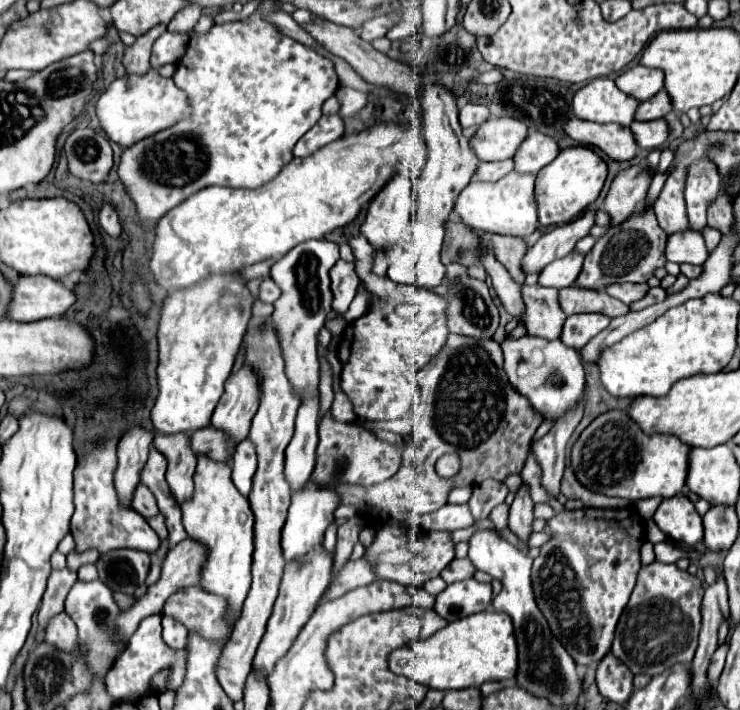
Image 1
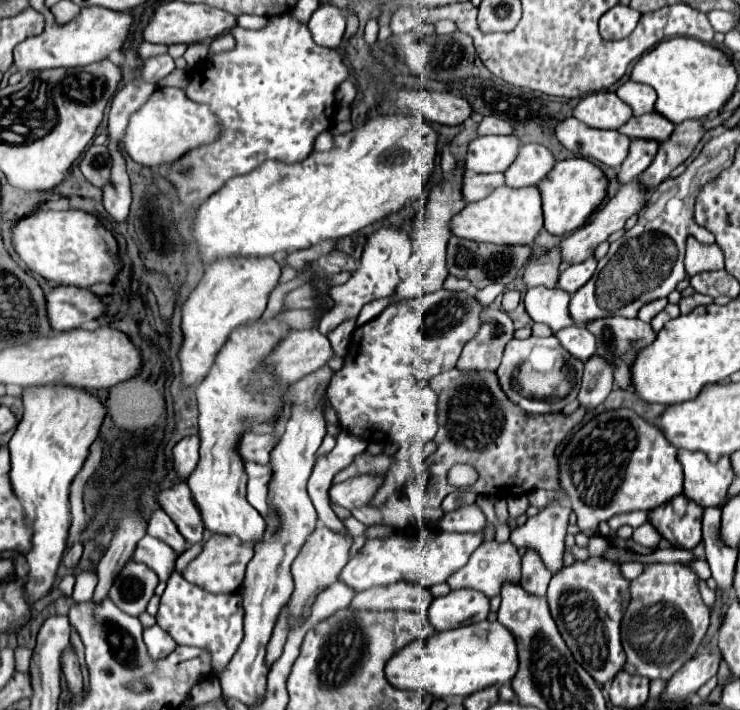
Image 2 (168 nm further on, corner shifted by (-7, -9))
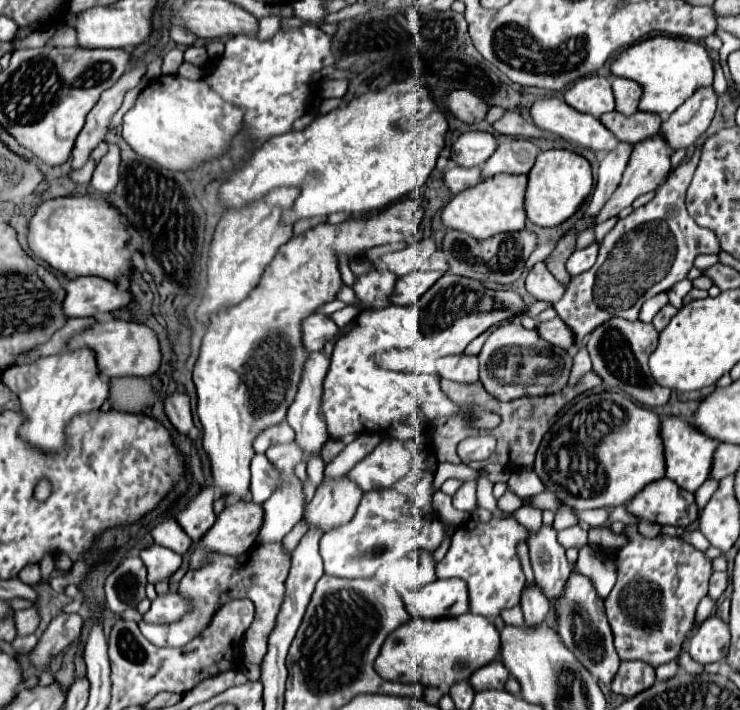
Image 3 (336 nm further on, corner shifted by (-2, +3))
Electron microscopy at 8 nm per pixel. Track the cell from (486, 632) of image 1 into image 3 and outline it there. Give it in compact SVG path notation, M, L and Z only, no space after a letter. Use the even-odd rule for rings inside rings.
M466 612L456 618L424 620L410 618L396 628L374 662L374 670L390 682L424 684L424 686L452 686L466 680L478 668L490 664L500 650L500 634L494 624L478 614Z

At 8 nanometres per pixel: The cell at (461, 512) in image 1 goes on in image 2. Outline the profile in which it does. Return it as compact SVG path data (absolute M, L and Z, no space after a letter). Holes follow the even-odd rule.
M477 504L463 506L459 510L447 512L443 518L433 522L437 528L445 532L479 532L485 526L485 514Z

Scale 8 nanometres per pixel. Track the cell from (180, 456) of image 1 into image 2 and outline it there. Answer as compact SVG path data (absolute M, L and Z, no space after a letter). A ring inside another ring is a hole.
M189 436L173 448L173 470L181 480L187 480L199 462L199 438Z

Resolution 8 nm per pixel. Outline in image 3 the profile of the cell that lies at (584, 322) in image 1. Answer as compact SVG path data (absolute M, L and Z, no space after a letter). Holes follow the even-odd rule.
M554 318L550 322L540 322L536 326L536 332L538 332L538 336L542 336L542 340L546 340L548 344L554 344L558 348L570 350L570 346L574 346L574 334L560 318Z

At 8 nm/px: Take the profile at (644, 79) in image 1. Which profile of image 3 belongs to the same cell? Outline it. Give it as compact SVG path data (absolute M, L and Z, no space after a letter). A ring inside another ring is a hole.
M614 78L612 90L614 90L614 98L616 98L616 112L630 116L638 110L638 100L642 96L640 84L634 84L632 80L626 80L626 78Z

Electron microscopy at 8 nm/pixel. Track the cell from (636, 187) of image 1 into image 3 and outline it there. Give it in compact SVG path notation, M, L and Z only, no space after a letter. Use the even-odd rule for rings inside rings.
M698 88L664 124L662 136L670 142L674 150L690 148L710 126L716 112L716 92L714 88Z

